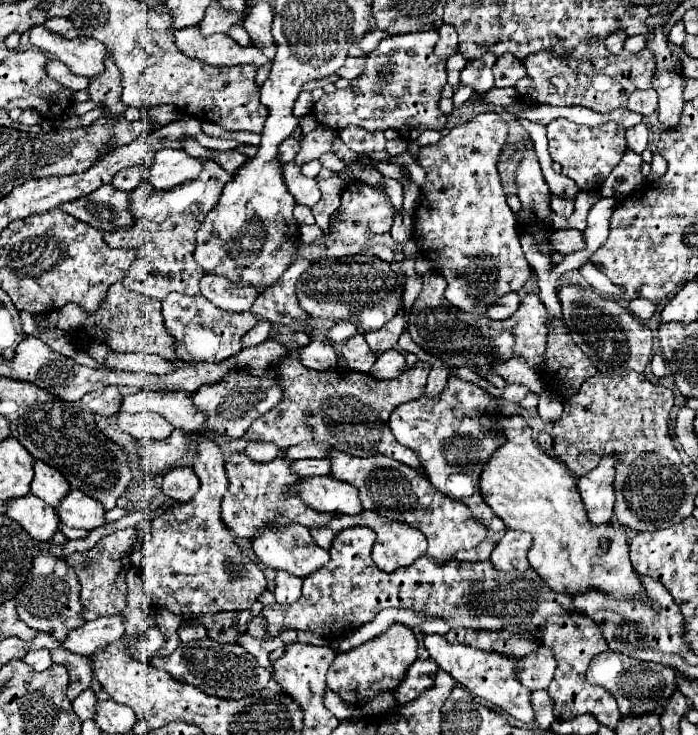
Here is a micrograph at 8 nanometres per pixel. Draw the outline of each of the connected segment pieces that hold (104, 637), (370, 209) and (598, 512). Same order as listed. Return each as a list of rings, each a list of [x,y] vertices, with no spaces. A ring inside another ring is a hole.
[[[121,615],[99,617],[95,621],[81,625],[79,629],[73,629],[66,640],[62,642],[62,646],[71,653],[90,656],[97,649],[103,649],[103,645],[107,645],[109,641],[121,639],[123,633],[125,633],[125,629],[123,629]]]
[[[355,181],[345,187],[341,195],[341,207],[339,207],[339,221],[325,233],[327,241],[313,241],[309,247],[299,247],[297,259],[305,259],[309,263],[317,263],[323,259],[345,259],[345,257],[355,257],[359,251],[363,251],[365,243],[379,233],[387,233],[393,223],[395,209],[387,197],[387,193]]]
[[[603,457],[593,471],[579,477],[579,493],[593,525],[603,525],[613,519],[615,465],[615,457]]]

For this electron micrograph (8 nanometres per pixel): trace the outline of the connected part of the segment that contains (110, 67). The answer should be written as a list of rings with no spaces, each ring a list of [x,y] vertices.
[[[109,53],[105,57],[105,71],[101,73],[101,77],[91,79],[87,91],[95,103],[105,103],[109,117],[121,117],[125,113],[127,105],[121,103],[121,73],[115,61],[111,61]]]

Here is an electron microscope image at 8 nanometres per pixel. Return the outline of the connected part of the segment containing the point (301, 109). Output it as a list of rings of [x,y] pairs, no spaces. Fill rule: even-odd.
[[[302,91],[295,102],[293,114],[297,117],[306,115],[311,111],[313,104],[312,94],[310,92]]]

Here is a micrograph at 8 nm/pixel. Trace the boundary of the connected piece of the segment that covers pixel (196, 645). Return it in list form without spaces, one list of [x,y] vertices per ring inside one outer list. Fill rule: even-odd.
[[[213,639],[181,643],[169,657],[153,657],[151,665],[167,671],[181,683],[189,683],[209,695],[217,695],[223,699],[241,699],[245,695],[253,695],[265,689],[271,679],[271,671],[263,669],[257,659],[253,659],[253,655],[247,655],[241,645],[221,645]]]

